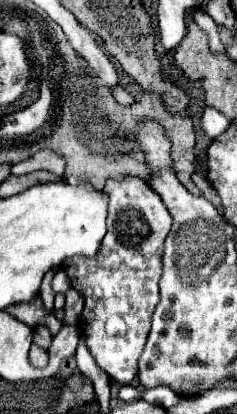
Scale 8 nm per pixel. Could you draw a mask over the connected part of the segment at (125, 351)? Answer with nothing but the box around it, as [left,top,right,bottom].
[63,175,171,385]

